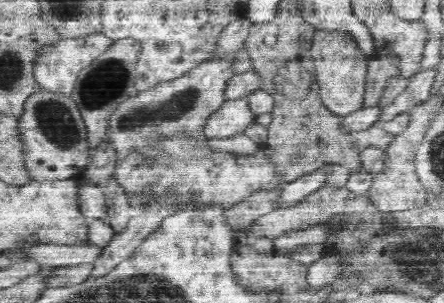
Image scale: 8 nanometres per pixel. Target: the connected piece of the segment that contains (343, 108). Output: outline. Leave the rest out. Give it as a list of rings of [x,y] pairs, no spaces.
[[[315,31],[309,47],[314,81],[324,104],[337,115],[346,116],[364,107],[366,77],[373,56],[359,49],[355,36],[343,31]]]

